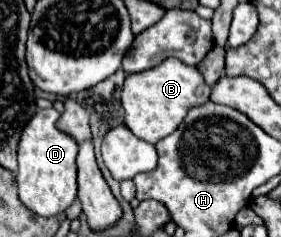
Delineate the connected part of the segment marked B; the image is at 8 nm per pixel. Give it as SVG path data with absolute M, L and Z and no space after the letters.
M168 59L154 69L128 75L122 87L122 107L126 111L126 127L148 143L158 143L170 135L186 117L190 107L202 105L210 99L210 87L196 67L188 67L178 59Z

